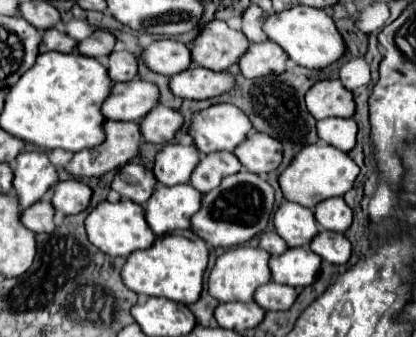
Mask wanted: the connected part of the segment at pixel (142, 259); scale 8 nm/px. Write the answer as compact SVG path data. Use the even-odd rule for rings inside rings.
M174 231L158 237L150 249L134 251L122 269L122 279L128 289L148 297L166 297L176 303L192 305L198 301L204 285L204 271L208 267L208 247L196 233Z

